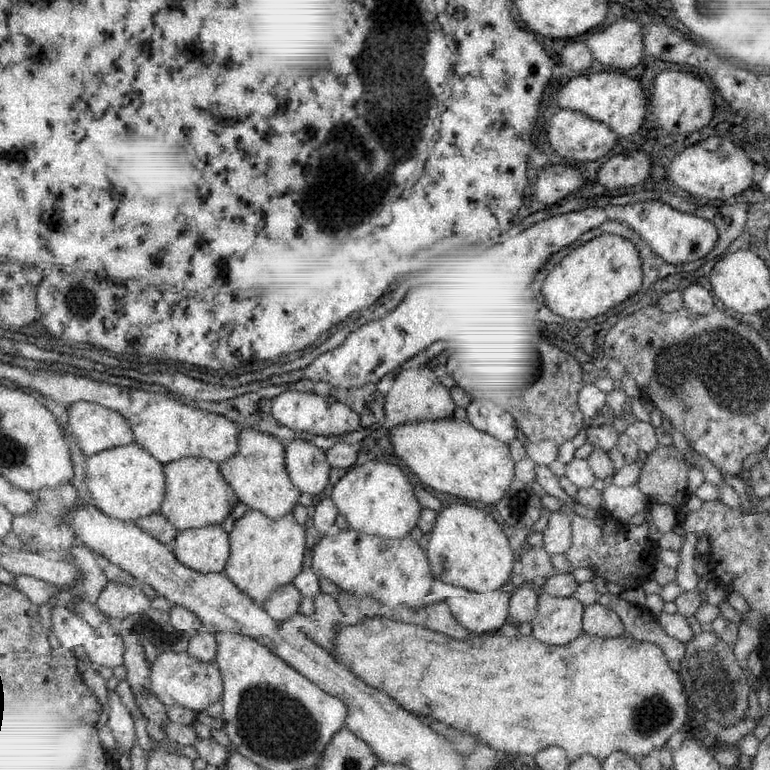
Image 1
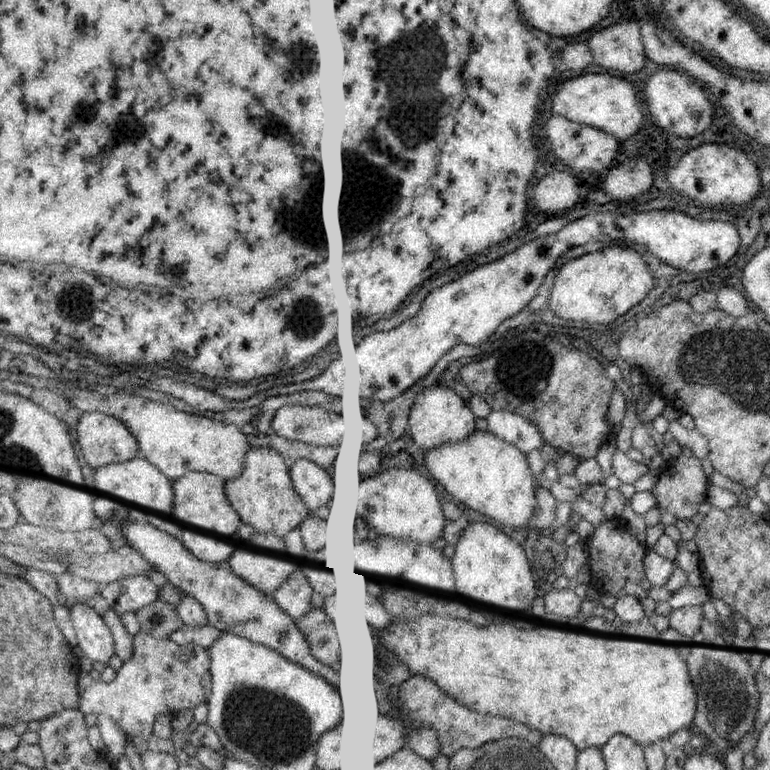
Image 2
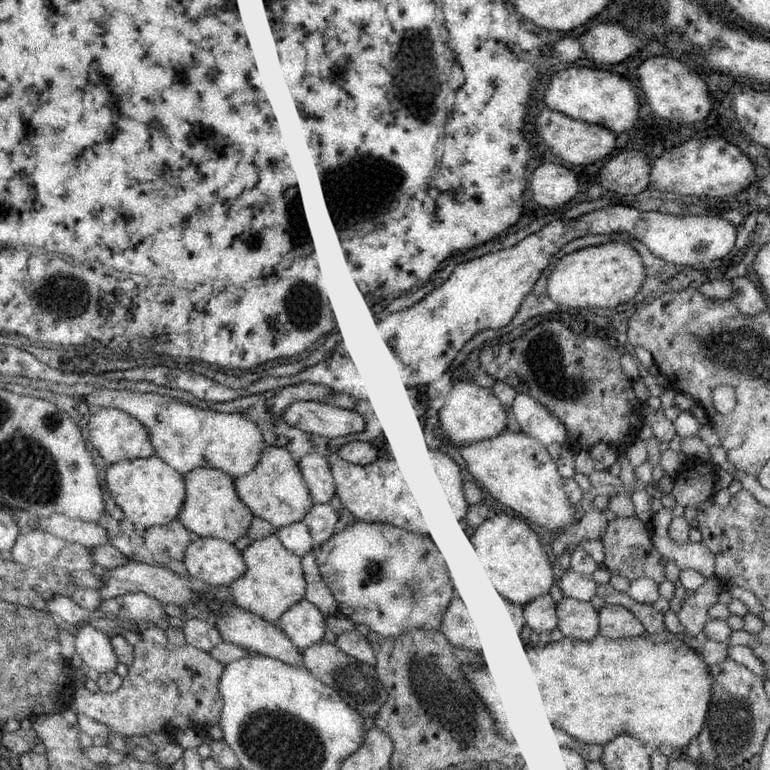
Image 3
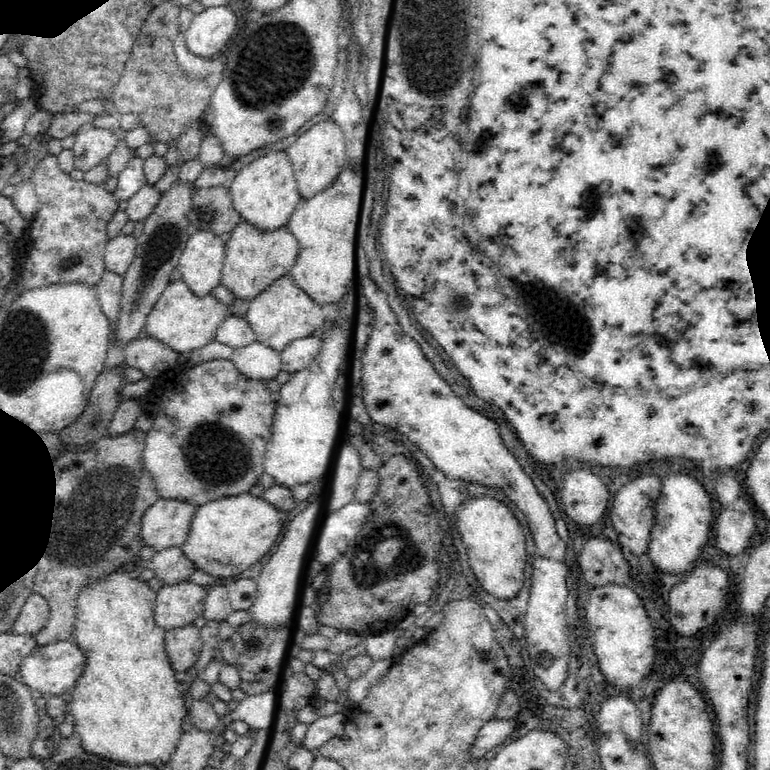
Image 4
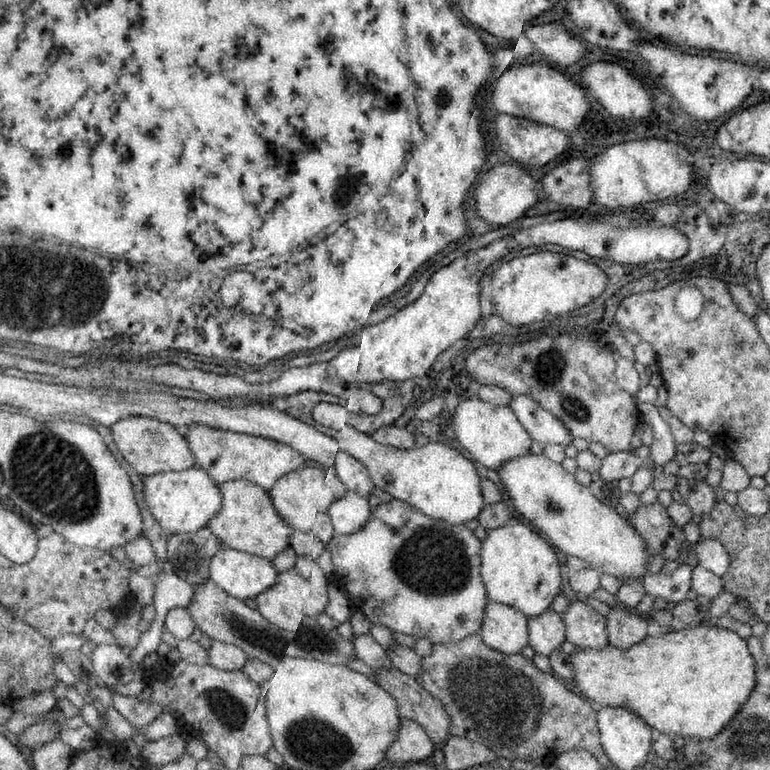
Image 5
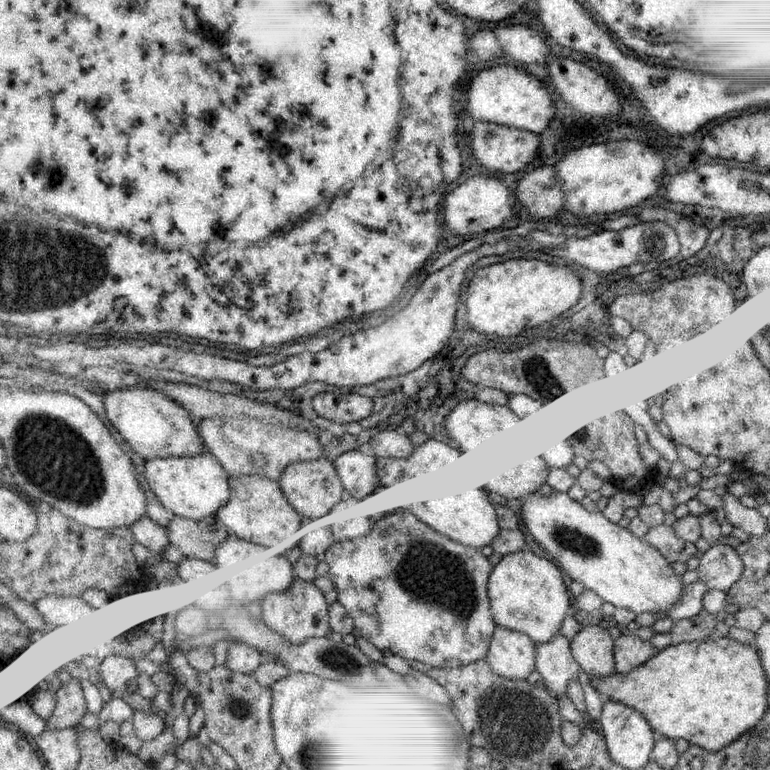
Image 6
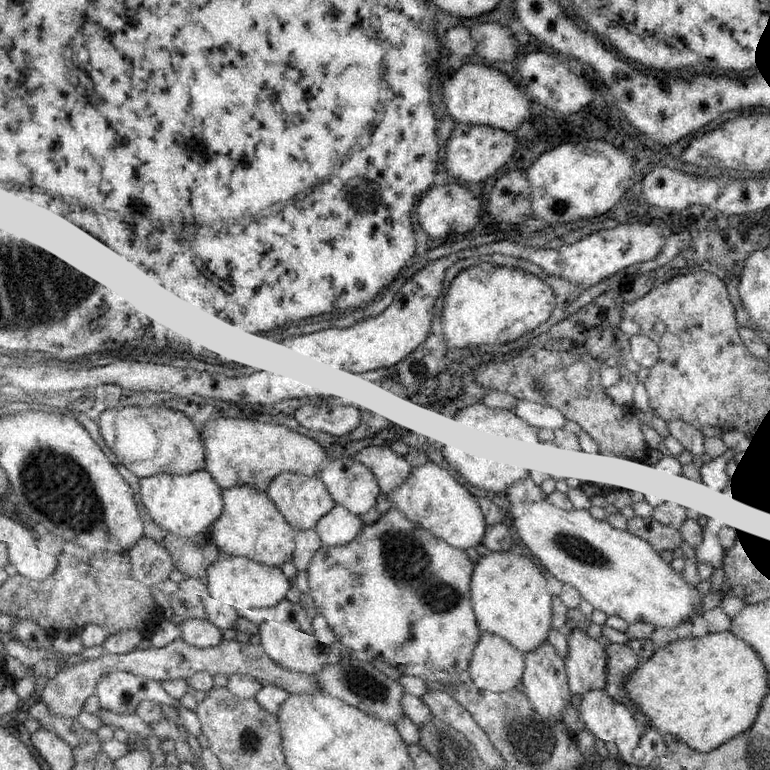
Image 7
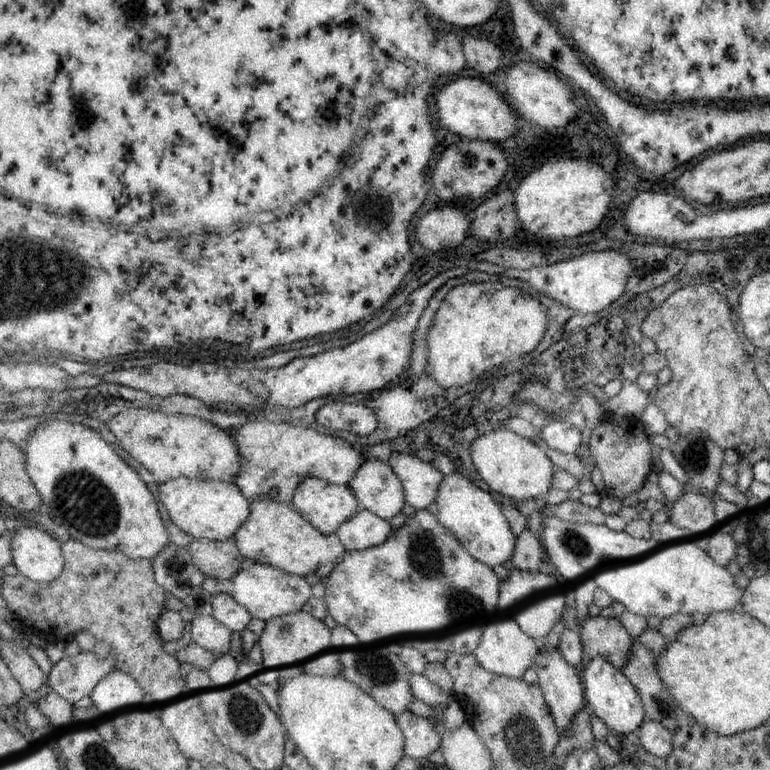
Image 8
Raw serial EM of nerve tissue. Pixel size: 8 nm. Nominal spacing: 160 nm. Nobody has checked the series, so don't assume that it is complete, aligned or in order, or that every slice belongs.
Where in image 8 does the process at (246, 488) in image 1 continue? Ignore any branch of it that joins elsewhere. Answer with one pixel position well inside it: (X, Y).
(324, 506)

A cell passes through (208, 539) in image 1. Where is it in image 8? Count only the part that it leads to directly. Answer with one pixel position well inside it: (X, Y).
(265, 592)

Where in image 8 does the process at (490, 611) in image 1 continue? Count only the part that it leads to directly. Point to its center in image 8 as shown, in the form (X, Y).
(503, 649)

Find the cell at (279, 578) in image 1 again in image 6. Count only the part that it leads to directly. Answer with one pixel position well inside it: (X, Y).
(298, 613)

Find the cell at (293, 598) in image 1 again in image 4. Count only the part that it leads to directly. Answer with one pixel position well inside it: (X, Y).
(151, 357)

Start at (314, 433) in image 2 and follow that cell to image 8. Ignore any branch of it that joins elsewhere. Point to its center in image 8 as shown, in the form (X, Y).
(355, 419)

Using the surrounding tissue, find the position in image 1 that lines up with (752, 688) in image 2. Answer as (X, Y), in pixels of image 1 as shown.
(756, 696)

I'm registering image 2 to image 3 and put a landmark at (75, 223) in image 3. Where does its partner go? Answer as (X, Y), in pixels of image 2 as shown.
(81, 225)

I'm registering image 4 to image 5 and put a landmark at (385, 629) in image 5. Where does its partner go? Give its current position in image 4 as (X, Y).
(142, 416)

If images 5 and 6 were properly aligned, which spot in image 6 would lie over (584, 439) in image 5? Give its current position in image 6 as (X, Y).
(590, 465)

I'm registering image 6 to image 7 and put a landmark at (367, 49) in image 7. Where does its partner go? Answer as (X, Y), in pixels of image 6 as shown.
(375, 54)

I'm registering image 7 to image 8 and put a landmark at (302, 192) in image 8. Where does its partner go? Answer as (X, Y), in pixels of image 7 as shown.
(294, 177)

